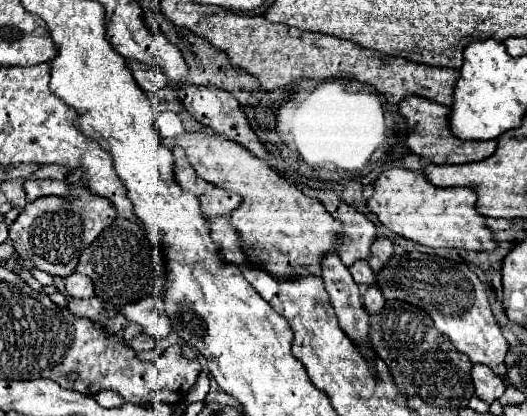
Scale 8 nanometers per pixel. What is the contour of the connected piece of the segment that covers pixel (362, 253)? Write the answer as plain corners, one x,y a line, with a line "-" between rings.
302,186
302,190
308,196
314,196
316,200
320,200
324,204
324,208
344,224
342,236
344,236
344,244
338,250
338,256
342,260
342,264
352,266
358,260
368,260
372,256
370,248
376,242
376,226
360,212
356,212
354,208
350,208
346,202
342,202
334,192
330,190
310,190
306,186

